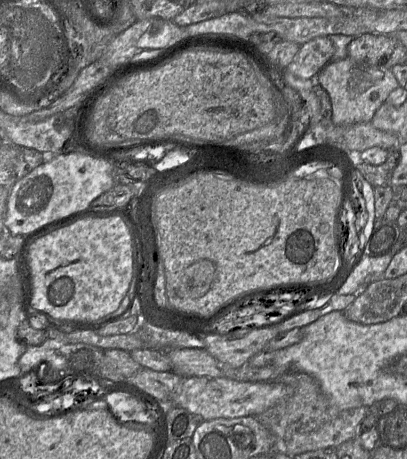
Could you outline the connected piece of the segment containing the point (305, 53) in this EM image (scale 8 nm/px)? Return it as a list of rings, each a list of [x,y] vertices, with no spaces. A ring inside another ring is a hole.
[[[319,36],[300,45],[288,71],[301,79],[315,79],[319,70],[333,59],[335,49],[329,36]]]

